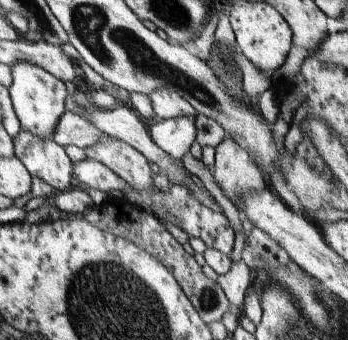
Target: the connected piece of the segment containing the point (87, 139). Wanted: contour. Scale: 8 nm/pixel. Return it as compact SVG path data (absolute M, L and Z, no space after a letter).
M66 110L61 116L61 120L57 122L57 128L53 132L53 141L65 148L74 145L79 148L89 148L99 144L105 136L108 136L99 130L97 126L93 126L91 122L84 120L78 114Z

